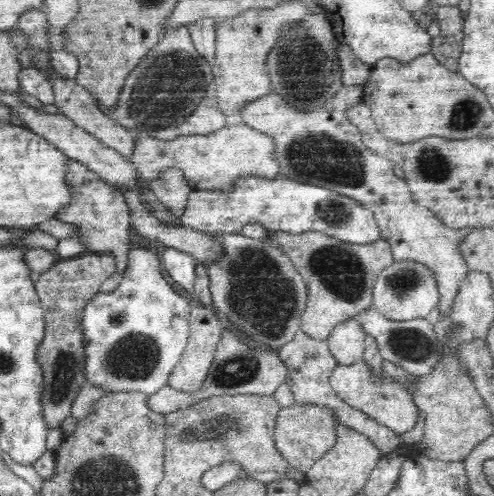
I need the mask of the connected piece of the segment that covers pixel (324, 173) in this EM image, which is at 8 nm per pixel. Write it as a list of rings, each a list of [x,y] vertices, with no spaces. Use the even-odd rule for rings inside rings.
[[[344,85],[320,110],[302,112],[290,107],[280,94],[272,92],[246,104],[239,115],[243,126],[274,139],[279,176],[352,198],[372,211],[382,239],[391,244],[394,261],[415,260],[432,269],[440,293],[437,308],[440,315],[447,315],[453,307],[461,282],[469,272],[459,244],[473,229],[448,228],[430,209],[412,199],[408,184],[394,175],[391,160],[374,154],[366,147],[360,130],[347,118],[350,106],[362,102],[363,97],[362,87]]]

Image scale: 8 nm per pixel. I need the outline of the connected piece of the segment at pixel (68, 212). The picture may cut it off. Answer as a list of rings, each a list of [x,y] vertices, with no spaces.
[[[68,158],[65,180],[72,189],[72,199],[67,207],[61,208],[55,218],[74,225],[79,230],[79,240],[85,250],[92,253],[109,253],[115,258],[115,270],[121,275],[127,268],[129,237],[131,235],[130,207],[119,190],[103,182],[96,172],[84,164]]]

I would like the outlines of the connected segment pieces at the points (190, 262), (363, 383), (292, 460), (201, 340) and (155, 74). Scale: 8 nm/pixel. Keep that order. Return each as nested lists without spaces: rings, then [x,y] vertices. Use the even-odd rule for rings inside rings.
[[[167,247],[162,254],[163,271],[169,274],[178,286],[190,293],[194,290],[196,265],[197,261],[193,256],[176,248]]]
[[[358,360],[358,362],[348,364],[348,366],[337,365],[329,376],[329,383],[335,393],[348,406],[362,411],[382,426],[391,428],[397,433],[408,432],[416,426],[419,408],[406,387],[386,375],[377,376],[377,374],[373,374],[363,360]]]
[[[293,402],[288,408],[281,407],[279,410],[273,432],[274,442],[278,451],[288,460],[290,469],[307,473],[316,460],[324,456],[324,454],[336,444],[336,426],[338,426],[338,424],[341,424],[340,419],[338,419],[338,417],[334,415],[334,411],[328,409],[328,407]]]
[[[192,305],[190,335],[182,358],[178,361],[178,364],[174,367],[172,374],[168,378],[168,385],[170,387],[182,392],[196,392],[202,386],[212,366],[218,343],[222,338],[222,332],[222,324],[216,315],[214,315],[214,311],[206,308],[206,305]]]
[[[182,27],[166,30],[156,47],[152,48],[136,69],[130,72],[114,108],[99,104],[95,99],[94,101],[100,107],[100,111],[120,127],[134,130],[138,135],[146,133],[148,136],[169,141],[194,134],[208,135],[227,127],[227,117],[220,112],[216,92],[211,65],[196,51],[188,28]]]

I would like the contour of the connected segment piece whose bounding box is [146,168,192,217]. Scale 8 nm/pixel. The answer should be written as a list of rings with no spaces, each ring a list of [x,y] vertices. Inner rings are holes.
[[[166,168],[156,180],[150,180],[146,184],[157,200],[165,204],[172,214],[180,217],[185,211],[192,191],[181,170]]]

